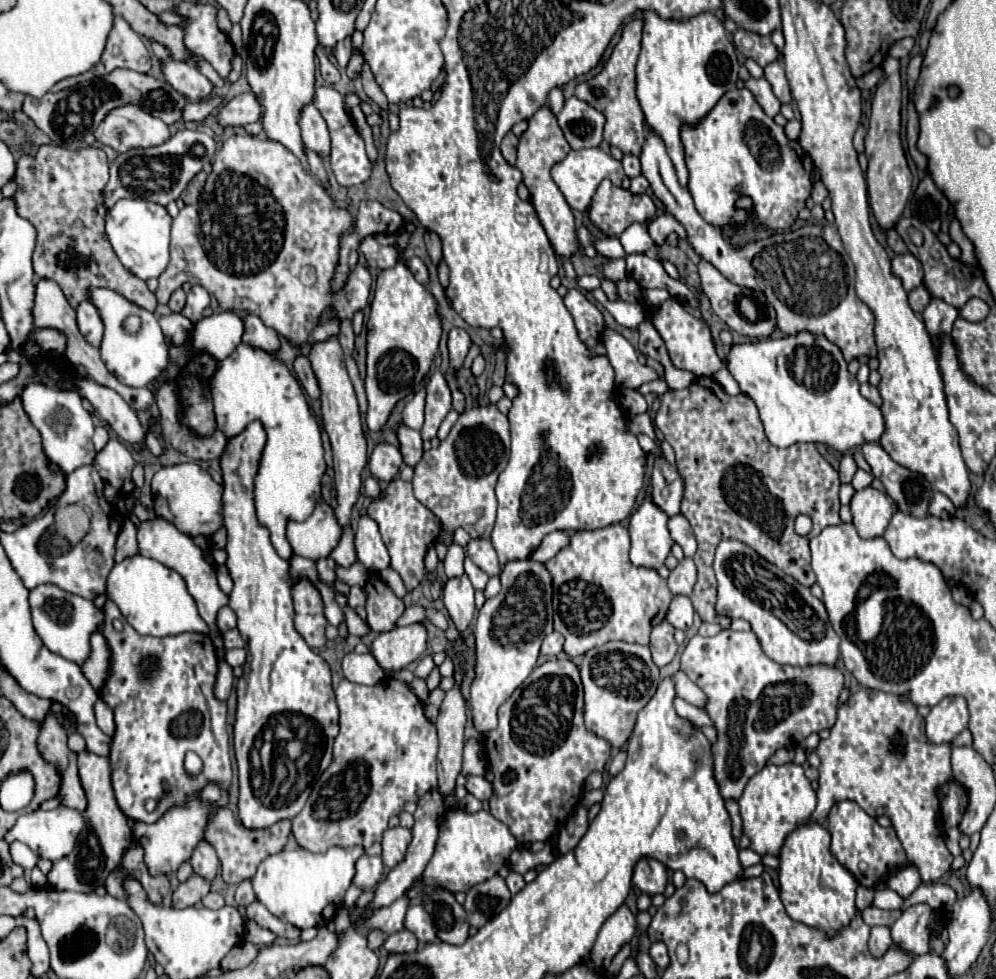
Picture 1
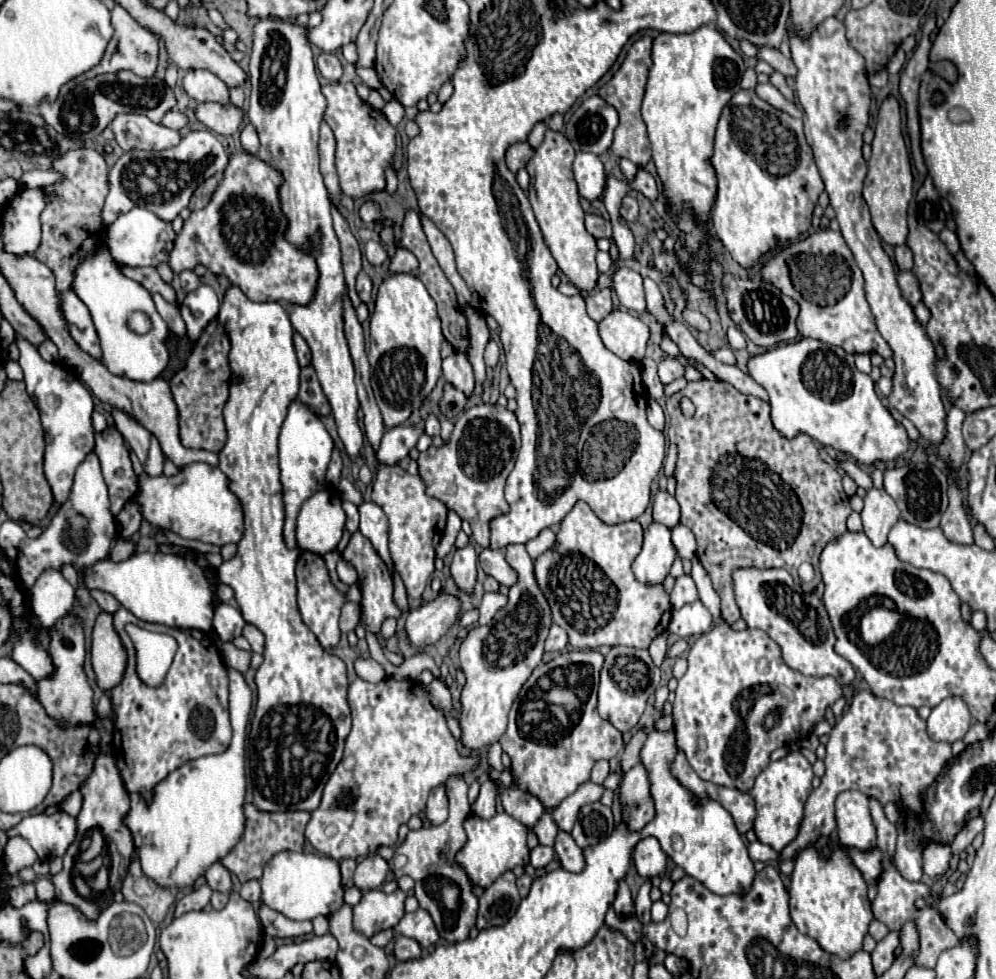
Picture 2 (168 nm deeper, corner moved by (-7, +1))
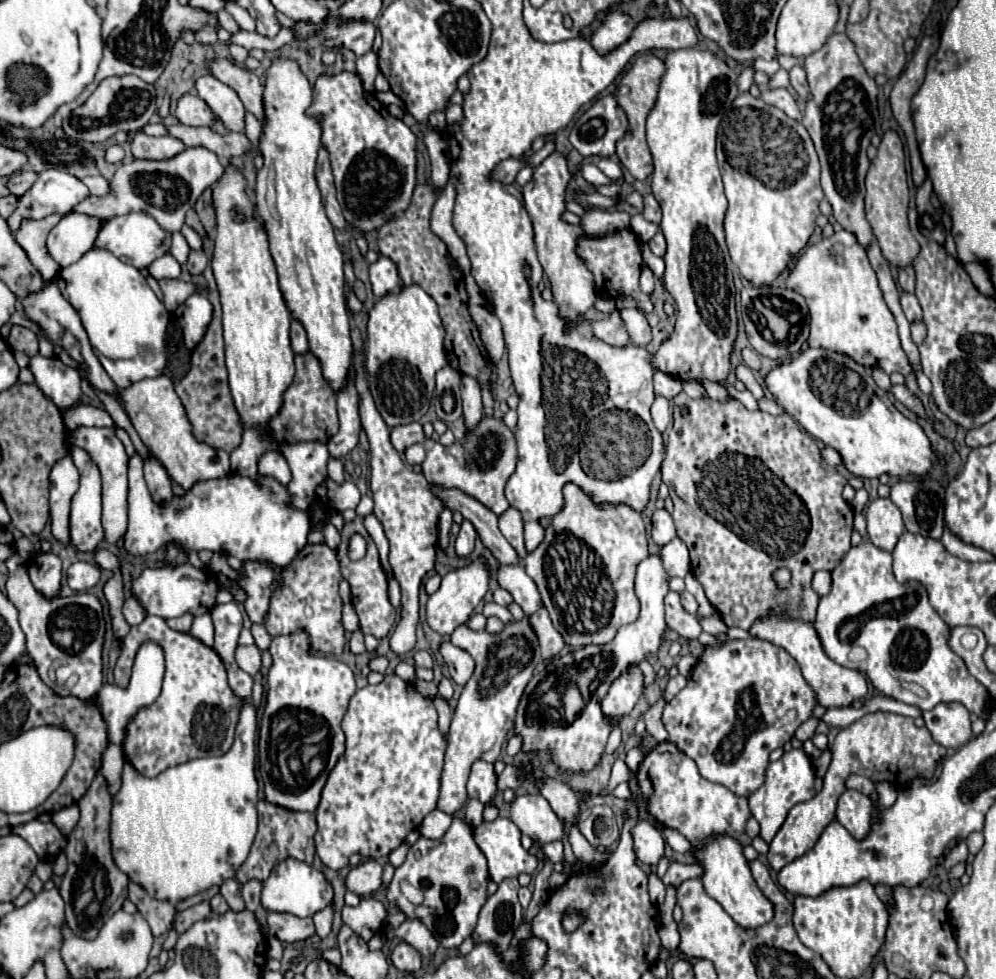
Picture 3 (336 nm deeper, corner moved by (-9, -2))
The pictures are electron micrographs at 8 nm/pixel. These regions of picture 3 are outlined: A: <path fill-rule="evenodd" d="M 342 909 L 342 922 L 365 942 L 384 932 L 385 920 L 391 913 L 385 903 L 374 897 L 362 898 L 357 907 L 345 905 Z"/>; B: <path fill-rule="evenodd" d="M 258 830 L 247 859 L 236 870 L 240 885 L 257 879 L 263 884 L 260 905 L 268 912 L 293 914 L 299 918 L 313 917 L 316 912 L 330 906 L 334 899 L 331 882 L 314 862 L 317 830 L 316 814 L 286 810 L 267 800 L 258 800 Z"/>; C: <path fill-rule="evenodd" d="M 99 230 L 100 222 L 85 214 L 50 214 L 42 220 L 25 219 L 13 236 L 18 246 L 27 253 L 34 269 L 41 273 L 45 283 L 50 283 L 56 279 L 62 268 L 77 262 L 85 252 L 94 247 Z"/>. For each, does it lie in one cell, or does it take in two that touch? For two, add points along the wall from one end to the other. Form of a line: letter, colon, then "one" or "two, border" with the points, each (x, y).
A: one
B: two, border (314, 865), (295, 857), (286, 857), (279, 861), (261, 882)
C: two, border (64, 215), (45, 238), (48, 254), (61, 268)

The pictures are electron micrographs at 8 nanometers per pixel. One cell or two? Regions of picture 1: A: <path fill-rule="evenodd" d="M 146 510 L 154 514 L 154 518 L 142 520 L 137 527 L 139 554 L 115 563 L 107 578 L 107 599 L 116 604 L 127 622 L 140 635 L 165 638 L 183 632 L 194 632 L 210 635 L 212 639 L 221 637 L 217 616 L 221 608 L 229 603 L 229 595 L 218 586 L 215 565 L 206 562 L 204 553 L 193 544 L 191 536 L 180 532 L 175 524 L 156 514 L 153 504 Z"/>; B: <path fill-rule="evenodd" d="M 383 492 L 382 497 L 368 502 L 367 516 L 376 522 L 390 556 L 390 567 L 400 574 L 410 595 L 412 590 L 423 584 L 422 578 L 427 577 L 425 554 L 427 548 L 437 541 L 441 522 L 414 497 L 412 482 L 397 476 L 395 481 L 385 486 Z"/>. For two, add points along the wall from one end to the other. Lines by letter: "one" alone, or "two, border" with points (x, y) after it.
A: two, border (139, 554), (157, 559), (183, 579), (209, 634)
B: one

